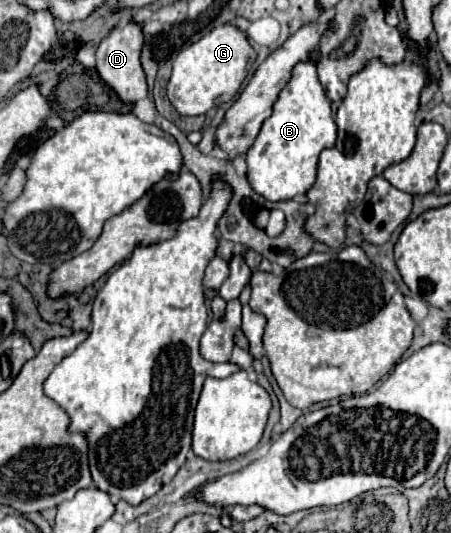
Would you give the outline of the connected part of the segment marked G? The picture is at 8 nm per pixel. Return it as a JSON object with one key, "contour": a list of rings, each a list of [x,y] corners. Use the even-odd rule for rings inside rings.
{"contour":[[[224,23],[206,33],[200,41],[182,49],[174,61],[168,81],[168,99],[180,115],[206,115],[212,107],[228,103],[246,79],[256,51],[234,23]]]}

